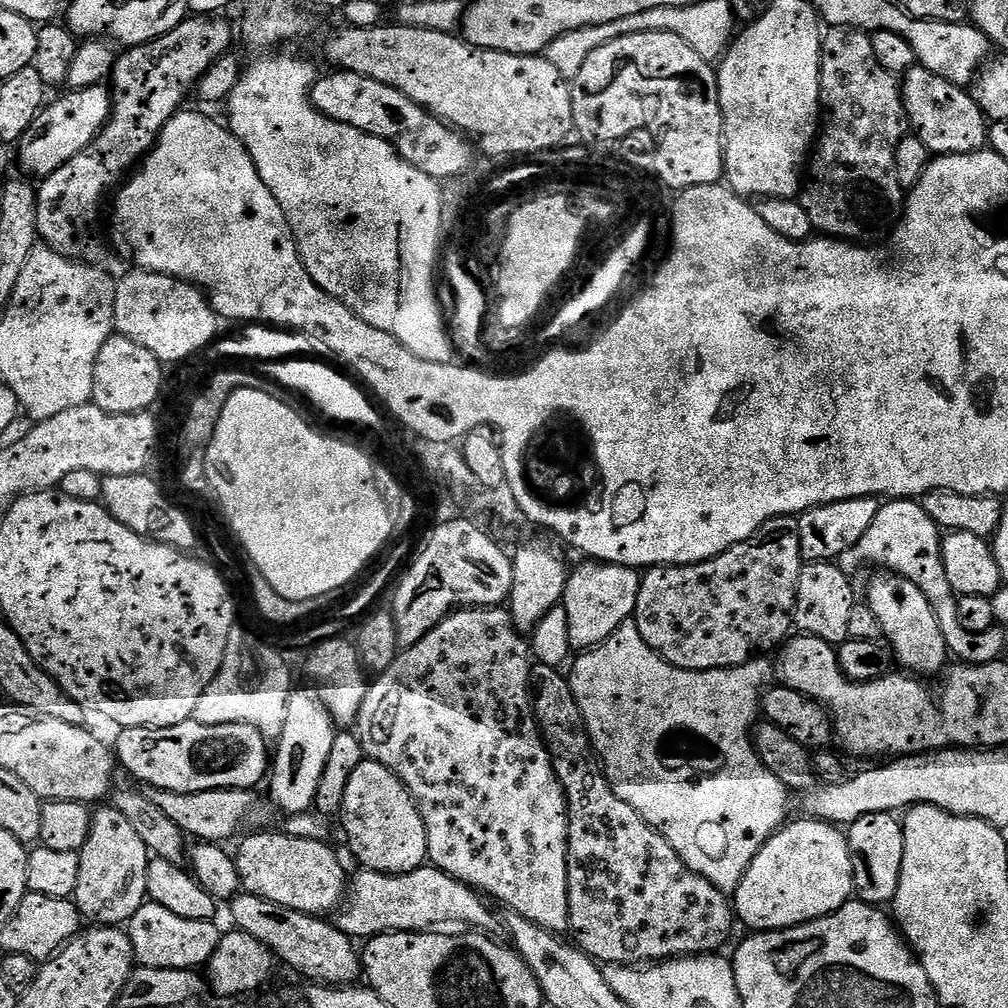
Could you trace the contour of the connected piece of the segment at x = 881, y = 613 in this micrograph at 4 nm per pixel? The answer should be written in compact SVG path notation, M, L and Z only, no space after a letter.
M891 574L876 575L880 576L874 577L868 584L866 602L870 606L870 610L874 610L874 615L877 616L878 622L882 622L884 640L887 641L892 649L895 663L899 667L901 664L904 667L901 669L905 673L919 674L921 677L932 676L935 672L940 671L943 673L945 671L944 663L950 660L950 653L946 646L946 638L942 638L942 626L938 626L938 618L926 598L926 594L922 594L922 590L918 590L918 586L914 586L914 582L910 582L901 576Z

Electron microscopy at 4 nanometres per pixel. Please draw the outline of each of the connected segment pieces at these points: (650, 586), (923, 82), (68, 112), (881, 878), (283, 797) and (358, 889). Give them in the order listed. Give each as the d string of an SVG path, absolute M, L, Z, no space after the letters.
M775 516L750 538L709 560L697 564L662 564L647 569L640 578L634 613L638 634L642 634L646 646L670 666L691 672L736 668L748 660L775 653L794 628L792 611L796 605L798 578L806 563L798 538L799 525L796 516Z
M913 66L905 76L902 76L900 92L904 95L904 105L908 115L908 127L922 142L926 142L929 153L936 156L953 156L954 154L966 154L967 152L981 151L988 144L988 129L990 121L980 108L975 95L965 90L954 82L946 82L938 74L919 66Z
M104 84L74 88L65 93L65 96L58 97L56 101L53 99L45 103L38 118L34 118L30 130L26 130L18 142L20 164L29 172L29 177L43 178L54 174L58 166L66 166L74 154L84 150L93 141L112 116L112 93Z
M891 812L862 814L862 818L847 825L846 835L852 859L852 891L855 899L873 906L891 905L902 874L903 823Z
M293 691L283 705L282 723L278 729L280 741L274 744L274 759L270 764L272 800L288 816L309 811L315 805L318 782L322 780L322 770L326 770L326 758L330 758L330 746L334 746L338 731L332 716L309 692Z
M425 866L401 876L388 876L385 872L360 870L356 877L354 875L351 877L346 899L334 923L337 928L353 938L359 938L359 936L371 938L380 936L383 932L426 932L437 926L448 926L444 924L469 924L472 927L469 929L472 930L492 930L488 928L494 927L496 920L483 902L485 903L467 884L431 866Z

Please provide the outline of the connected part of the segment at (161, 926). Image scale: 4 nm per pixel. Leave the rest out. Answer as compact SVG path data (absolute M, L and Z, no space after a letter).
M146 902L138 910L138 914L134 914L134 918L129 920L126 925L126 931L130 942L132 943L132 954L137 965L146 968L169 968L170 970L182 970L183 968L194 968L197 970L203 969L207 965L208 961L212 959L214 950L218 950L220 945L220 937L222 935L221 929L215 928L215 923L212 920L195 920L194 918L182 918L179 914L173 914L170 910L166 910L166 906L158 906L157 904Z

